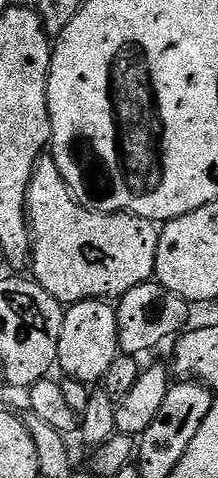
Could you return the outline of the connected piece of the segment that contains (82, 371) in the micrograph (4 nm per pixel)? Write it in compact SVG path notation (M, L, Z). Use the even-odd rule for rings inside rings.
M86 299L70 304L64 310L59 342L58 370L68 379L88 385L98 384L105 377L109 365L121 354L117 337L115 307L101 299Z

